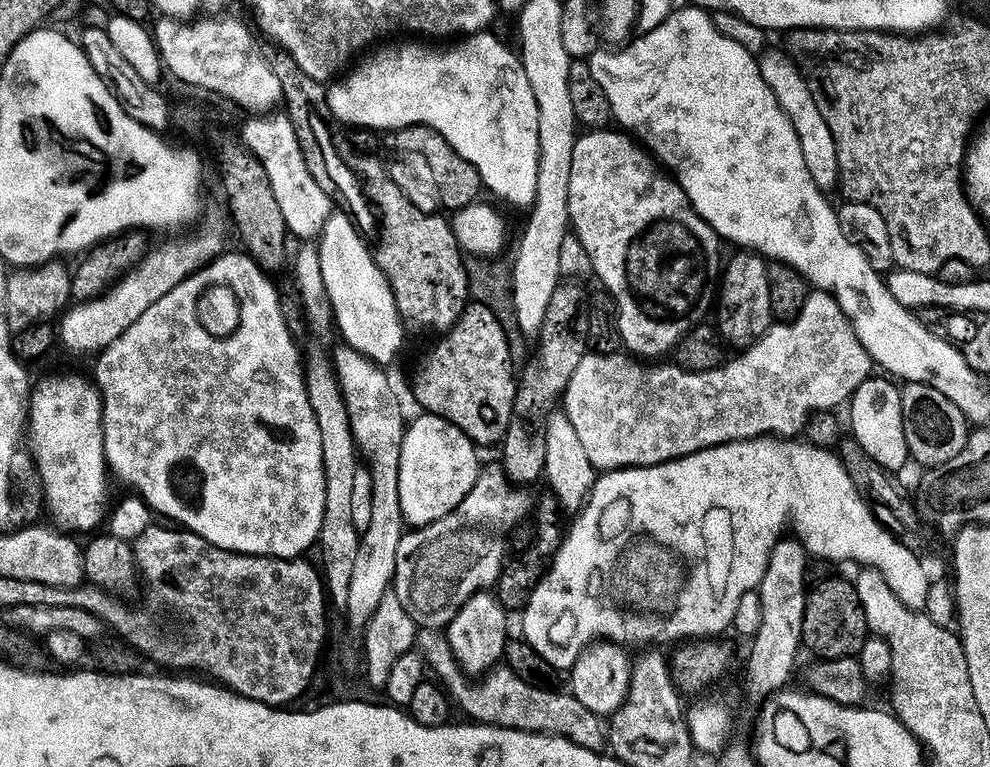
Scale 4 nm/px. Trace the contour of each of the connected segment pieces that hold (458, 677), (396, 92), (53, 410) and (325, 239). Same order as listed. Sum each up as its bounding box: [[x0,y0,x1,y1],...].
[[415,630,606,751],[326,30,539,209],[28,374,110,532],[318,210,406,366]]

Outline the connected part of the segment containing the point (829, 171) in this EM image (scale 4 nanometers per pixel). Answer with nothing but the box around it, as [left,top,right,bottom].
[758,50,839,190]

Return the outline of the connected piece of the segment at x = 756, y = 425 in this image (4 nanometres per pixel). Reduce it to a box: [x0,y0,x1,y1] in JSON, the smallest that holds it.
[562,290,873,472]

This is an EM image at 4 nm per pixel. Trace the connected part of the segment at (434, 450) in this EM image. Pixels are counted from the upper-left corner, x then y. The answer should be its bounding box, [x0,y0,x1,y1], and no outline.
[398,414,478,526]

